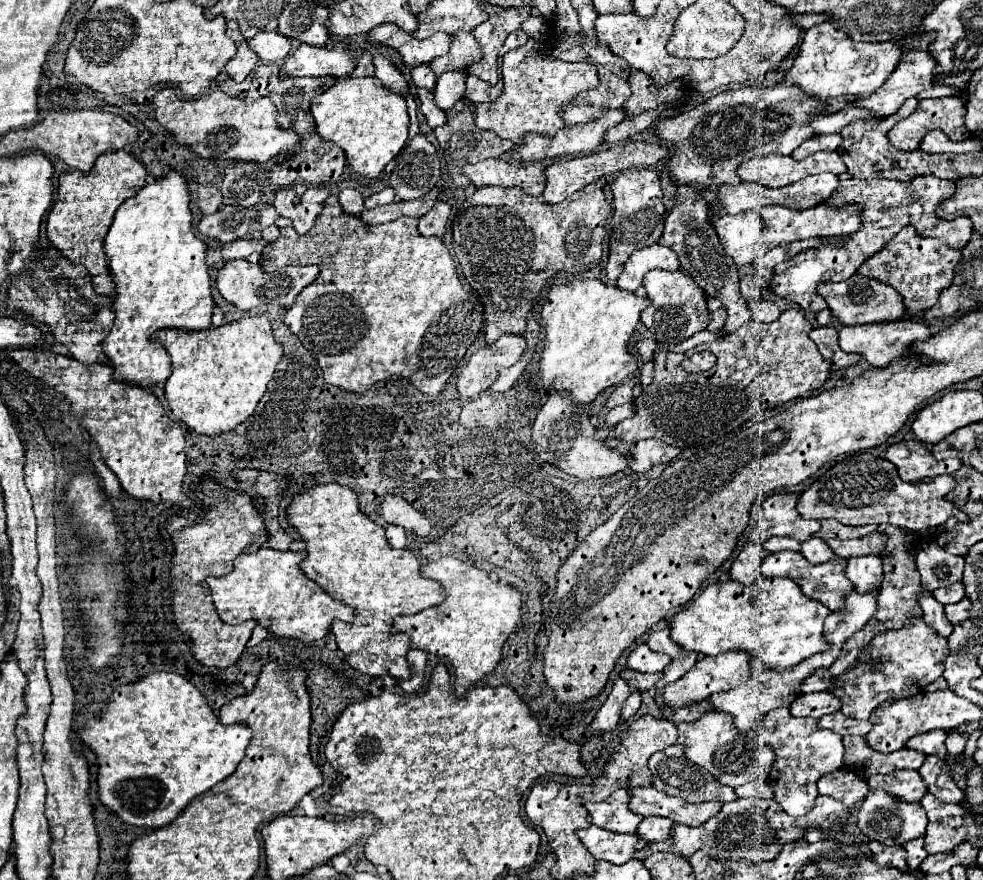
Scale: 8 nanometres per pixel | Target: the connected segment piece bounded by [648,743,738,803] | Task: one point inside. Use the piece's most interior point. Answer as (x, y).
(671, 772)

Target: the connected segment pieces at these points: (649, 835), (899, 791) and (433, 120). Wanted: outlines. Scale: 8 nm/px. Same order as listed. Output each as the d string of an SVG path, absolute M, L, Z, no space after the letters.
M648 817L642 819L642 823L638 825L638 835L646 841L646 843L654 843L654 841L664 841L670 835L674 821L664 819L664 817Z
M894 771L890 775L876 775L868 779L870 789L884 789L892 795L896 795L902 801L920 801L928 793L928 787L924 785L918 771Z
M418 89L418 101L420 101L420 111L422 111L422 115L426 117L426 121L428 121L428 125L432 129L436 129L436 127L440 127L440 125L446 123L446 113L436 107L432 91Z

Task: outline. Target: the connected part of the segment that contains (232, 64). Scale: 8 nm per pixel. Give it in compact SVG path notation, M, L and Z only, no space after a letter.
M234 19L228 21L226 33L228 33L228 37L236 43L238 53L226 63L224 73L230 75L236 83L242 83L242 81L252 73L252 69L256 67L258 59L256 59L256 53L248 47L248 41L242 37L242 33L240 33L240 29L238 29L238 23L236 23Z

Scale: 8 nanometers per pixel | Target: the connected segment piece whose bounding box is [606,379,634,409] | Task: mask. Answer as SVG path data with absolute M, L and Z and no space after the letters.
M628 379L624 381L622 385L618 385L612 395L606 399L606 407L612 409L612 407L618 407L618 405L624 405L624 403L630 403L634 397L632 397L632 387L634 387L634 381Z

